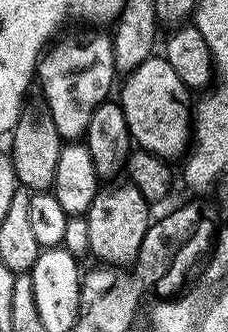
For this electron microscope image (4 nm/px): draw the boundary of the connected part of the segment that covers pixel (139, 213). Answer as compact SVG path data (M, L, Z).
M102 184L88 213L84 216L87 219L89 250L92 256L97 256L96 260L101 263L129 267L139 255L140 243L151 224L151 216L149 217L151 203L141 194L137 185L124 184Z

